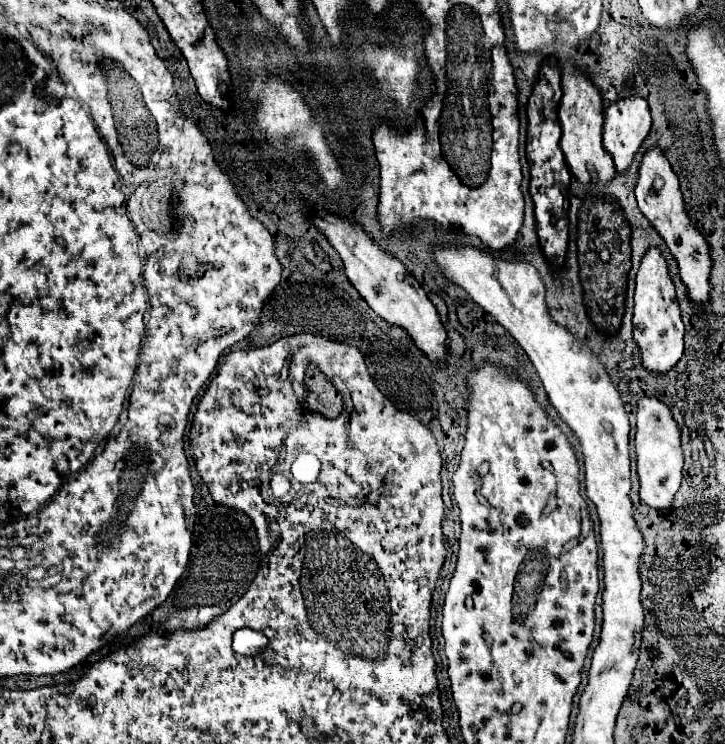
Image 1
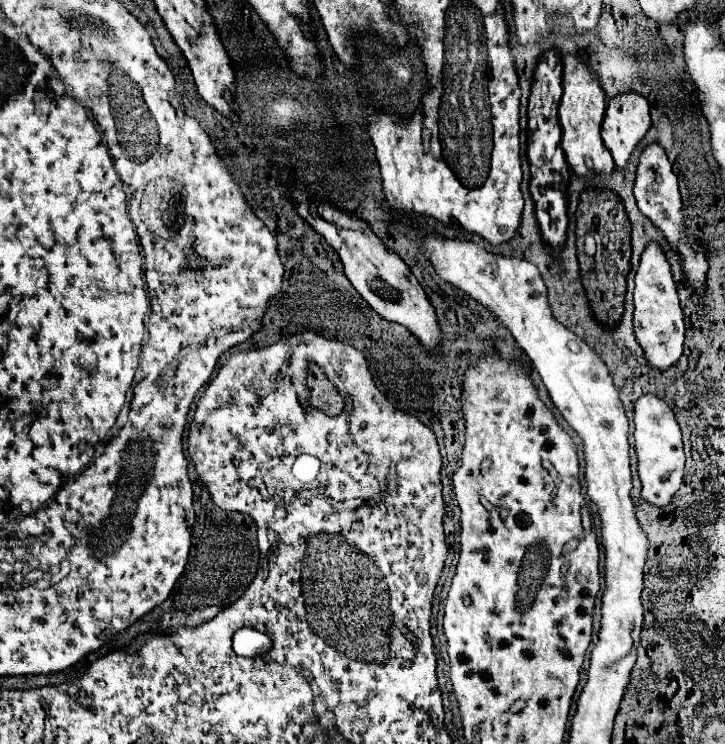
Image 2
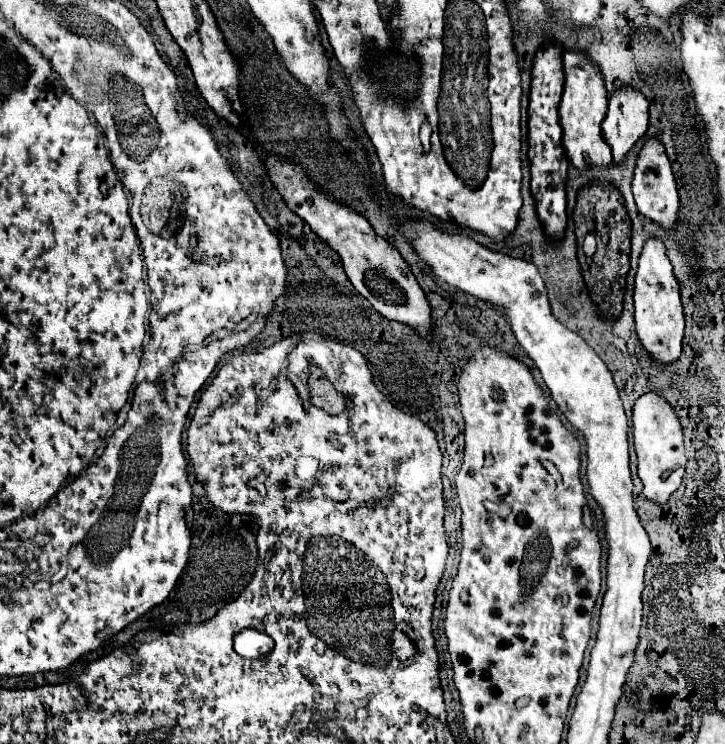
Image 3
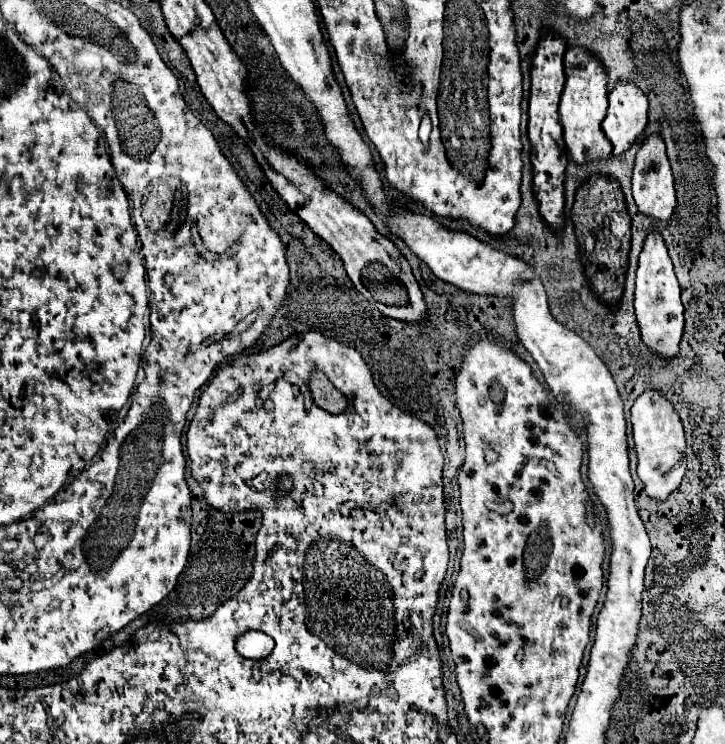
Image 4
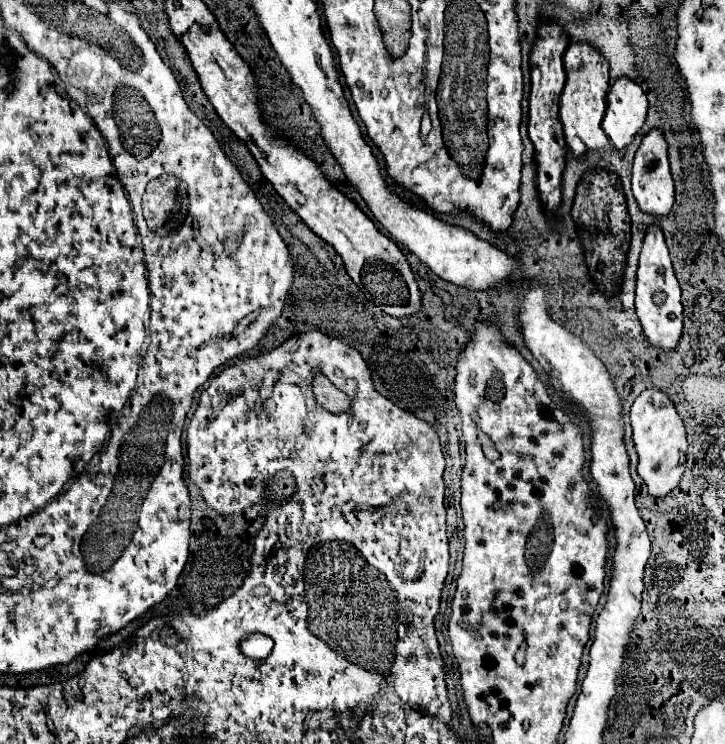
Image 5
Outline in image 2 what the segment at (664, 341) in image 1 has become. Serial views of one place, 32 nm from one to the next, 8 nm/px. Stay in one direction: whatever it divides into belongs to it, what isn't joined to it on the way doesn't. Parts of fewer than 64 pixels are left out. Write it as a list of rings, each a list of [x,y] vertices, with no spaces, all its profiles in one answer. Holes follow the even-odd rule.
[[[658,242],[648,244],[640,256],[640,266],[636,272],[636,290],[634,290],[634,334],[640,346],[646,352],[650,366],[666,370],[676,364],[682,356],[684,344],[684,314],[678,300],[676,282],[670,272],[670,262],[664,256],[664,250]]]

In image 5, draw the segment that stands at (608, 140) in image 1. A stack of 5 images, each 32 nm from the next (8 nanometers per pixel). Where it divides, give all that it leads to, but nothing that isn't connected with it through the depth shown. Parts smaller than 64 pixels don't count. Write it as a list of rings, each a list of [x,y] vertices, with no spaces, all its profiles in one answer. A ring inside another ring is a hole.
[[[616,78],[606,94],[604,132],[620,150],[632,142],[634,134],[642,128],[648,112],[644,90],[630,78]]]

